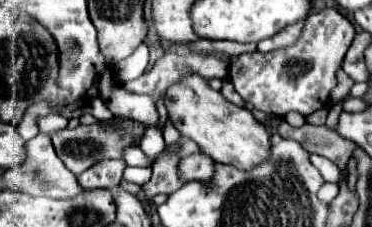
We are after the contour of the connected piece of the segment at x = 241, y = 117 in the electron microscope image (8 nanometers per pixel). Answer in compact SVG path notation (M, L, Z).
M190 75L166 91L166 109L180 135L196 141L198 147L216 163L232 165L240 171L252 171L258 163L266 163L266 159L270 159L268 129L254 119L250 109L226 101L218 91L208 87L206 79L198 75Z

